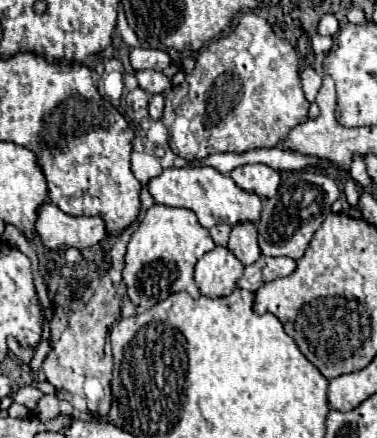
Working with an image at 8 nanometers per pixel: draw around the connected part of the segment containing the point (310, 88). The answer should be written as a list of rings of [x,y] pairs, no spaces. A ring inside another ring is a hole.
[[[306,67],[300,71],[300,79],[302,79],[302,89],[304,89],[304,95],[306,99],[312,103],[318,95],[318,89],[322,85],[322,75],[318,75],[312,67]]]

